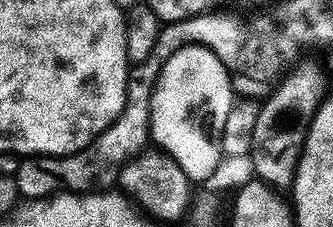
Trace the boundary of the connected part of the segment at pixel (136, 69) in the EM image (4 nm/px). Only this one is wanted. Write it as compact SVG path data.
M192 19L173 20L165 23L158 34L158 42L154 42L154 50L142 58L142 62L132 64L128 73L128 89L126 90L126 102L122 114L102 134L98 134L92 143L86 145L81 152L75 152L69 156L25 156L21 159L16 171L16 181L21 197L31 202L41 198L47 198L57 191L56 184L61 184L61 189L69 192L91 192L93 190L108 190L119 181L120 169L134 156L145 151L150 140L150 110L152 109L152 95L156 89L156 76L162 70L162 66L179 48L186 48L192 44Z

